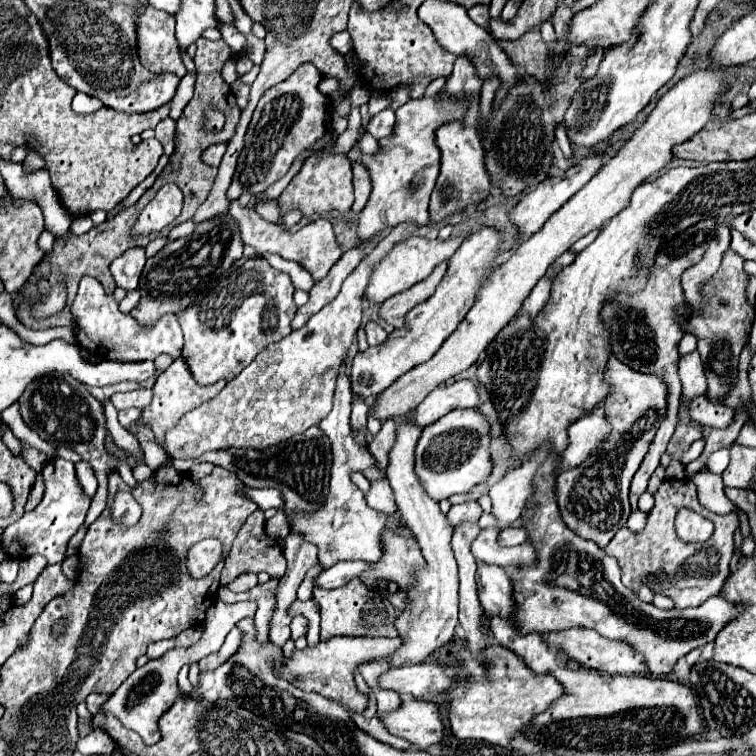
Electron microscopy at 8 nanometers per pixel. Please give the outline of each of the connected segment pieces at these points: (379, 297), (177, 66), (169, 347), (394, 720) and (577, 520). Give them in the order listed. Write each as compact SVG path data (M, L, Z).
M421 236L405 238L401 244L393 246L389 256L385 256L385 260L381 260L381 264L377 264L377 268L373 268L363 298L367 298L371 304L381 304L389 296L395 296L395 294L411 288L413 284L425 280L433 272L433 268L437 264L441 264L441 262L445 262L445 260L449 260L453 256L453 252L457 250L457 246L461 246L463 240L465 240L465 236L449 238L445 242L441 242L441 240L427 240L427 238L421 238Z
M137 6L137 50L141 64L153 72L187 74L173 32L175 16L153 6Z
M93 276L79 282L79 292L77 292L77 298L75 298L71 310L75 314L75 322L77 322L75 332L77 332L77 340L79 340L81 348L89 350L97 358L121 360L121 362L155 360L159 354L169 354L173 358L181 356L183 332L181 332L181 326L179 326L175 314L165 314L157 320L157 324L145 328L145 326L137 324L137 320L133 320L131 314L121 314L119 304L113 300L113 296L105 294L103 296L103 306L101 306L101 302L95 304L95 306L93 304L89 306L89 294L91 294L91 298L97 296L97 294L101 296L101 290L103 290L101 282L95 280Z
M403 700L397 712L385 716L375 714L389 734L409 740L417 750L427 750L433 744L439 744L443 738L443 722L439 710L433 702L425 700Z
M609 356L607 368L603 372L603 380L609 384L609 394L605 398L603 412L605 412L605 418L611 422L611 432L605 436L601 446L595 448L589 454L589 460L585 460L577 468L563 470L557 476L557 502L559 502L559 508L561 508L563 522L577 536L593 540L599 548L607 546L607 542L615 536L615 532L621 526L625 526L625 522L627 522L627 518L631 514L631 508L629 508L629 484L631 484L631 478L637 472L643 456L647 454L649 442L653 440L659 424L665 418L665 404L667 404L665 402L667 386L665 386L665 382L659 376L635 372L635 370L627 368L625 364L621 364L615 356Z

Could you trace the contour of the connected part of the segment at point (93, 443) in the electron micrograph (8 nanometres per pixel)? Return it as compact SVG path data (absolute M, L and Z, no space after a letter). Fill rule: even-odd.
M51 372L49 376L41 376L37 380L33 380L33 384L29 384L29 388L25 388L25 392L19 398L19 406L21 406L21 416L25 420L25 424L31 430L37 430L41 440L53 444L53 446L63 446L63 448L71 448L75 450L83 460L87 460L93 470L95 476L99 480L99 488L97 494L93 496L89 514L85 518L85 524L93 524L99 514L103 512L103 508L107 506L107 480L109 480L109 472L117 470L117 458L113 454L109 454L105 440L107 440L107 424L105 424L105 414L103 414L103 402L99 402L97 398L93 398L89 394L89 390L73 380L71 376L57 376L57 372Z

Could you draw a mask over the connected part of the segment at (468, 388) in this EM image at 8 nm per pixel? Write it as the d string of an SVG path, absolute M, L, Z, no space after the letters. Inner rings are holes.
M459 380L453 386L439 384L411 412L413 420L409 420L409 422L425 428L425 424L435 422L437 418L441 418L443 414L447 414L455 408L475 408L477 404L479 404L479 394L471 380Z

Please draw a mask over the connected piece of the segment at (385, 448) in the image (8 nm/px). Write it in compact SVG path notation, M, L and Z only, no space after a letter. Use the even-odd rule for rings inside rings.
M393 420L383 422L381 432L375 436L373 444L369 444L369 450L373 450L373 458L375 458L375 468L385 476L387 464L389 464L389 452L393 448L393 440L395 440L397 428Z

